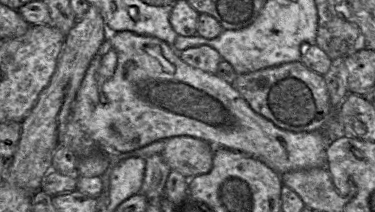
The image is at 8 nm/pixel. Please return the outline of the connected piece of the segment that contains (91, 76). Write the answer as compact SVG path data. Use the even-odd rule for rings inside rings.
M132 31L110 32L107 35L85 73L71 116L93 140L113 153L131 152L158 140L186 135L206 141L214 148L244 153L280 175L326 167L328 135L325 132L292 132L277 127L253 111L232 84L216 74L188 65L165 41Z

